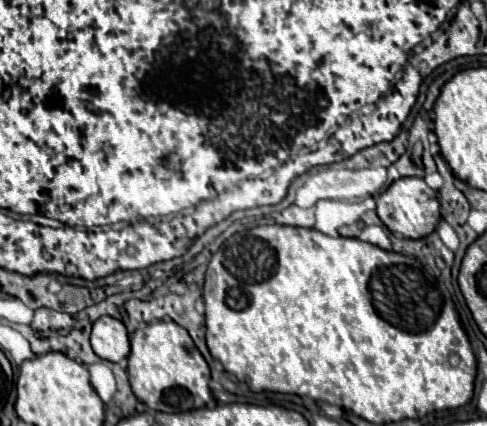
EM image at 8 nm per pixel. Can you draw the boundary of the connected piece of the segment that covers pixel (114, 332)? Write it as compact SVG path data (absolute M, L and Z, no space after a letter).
M101 316L91 330L91 346L99 358L119 362L129 356L127 328L113 316Z

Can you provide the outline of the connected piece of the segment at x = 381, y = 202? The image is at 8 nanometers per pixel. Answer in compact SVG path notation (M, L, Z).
M407 176L407 178L399 178L393 180L391 186L381 192L377 198L377 216L381 218L381 222L399 236L405 238L423 238L427 234L431 234L441 218L441 204L439 204L439 196L435 190L431 190L423 178L417 176Z

